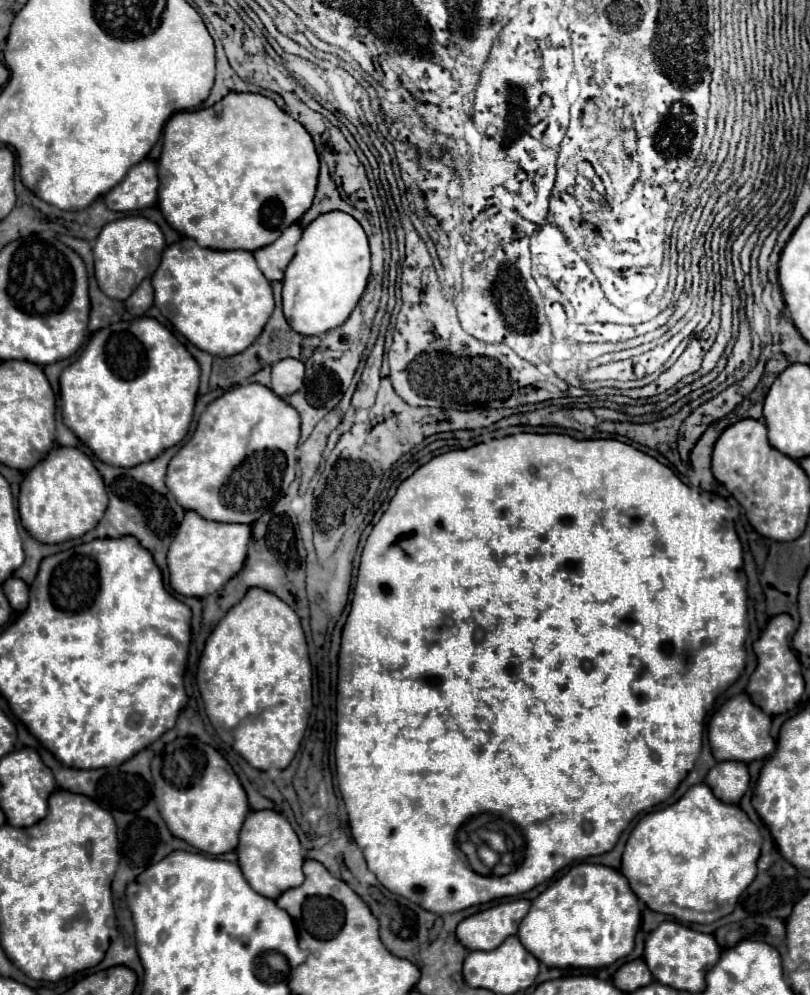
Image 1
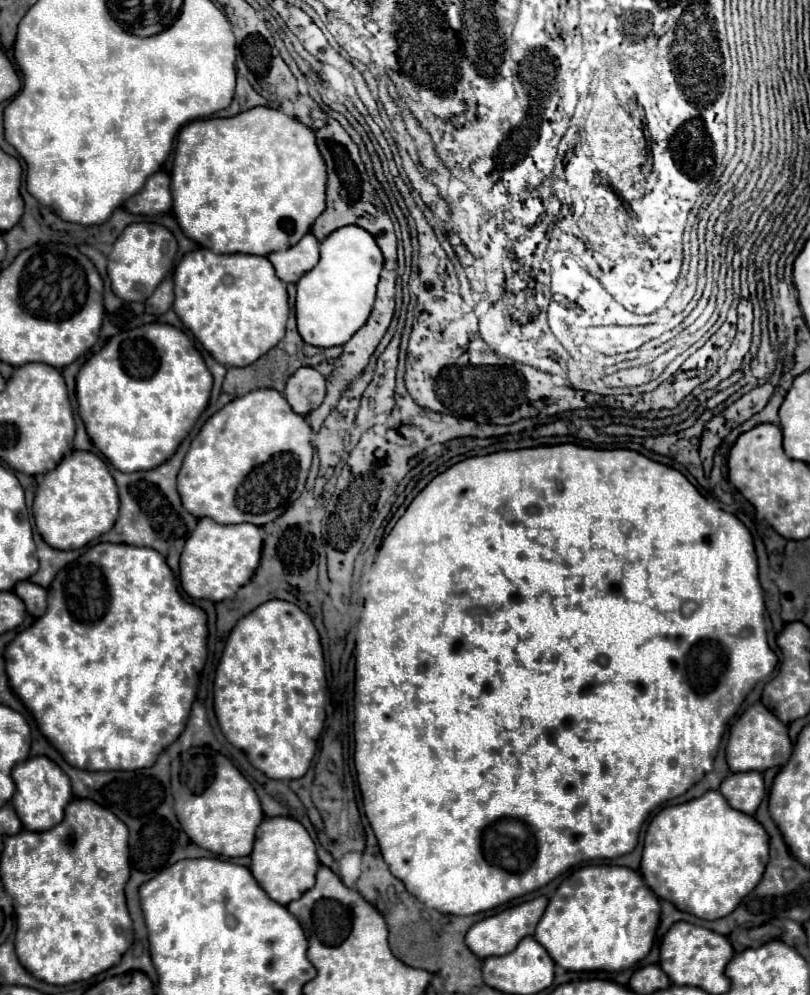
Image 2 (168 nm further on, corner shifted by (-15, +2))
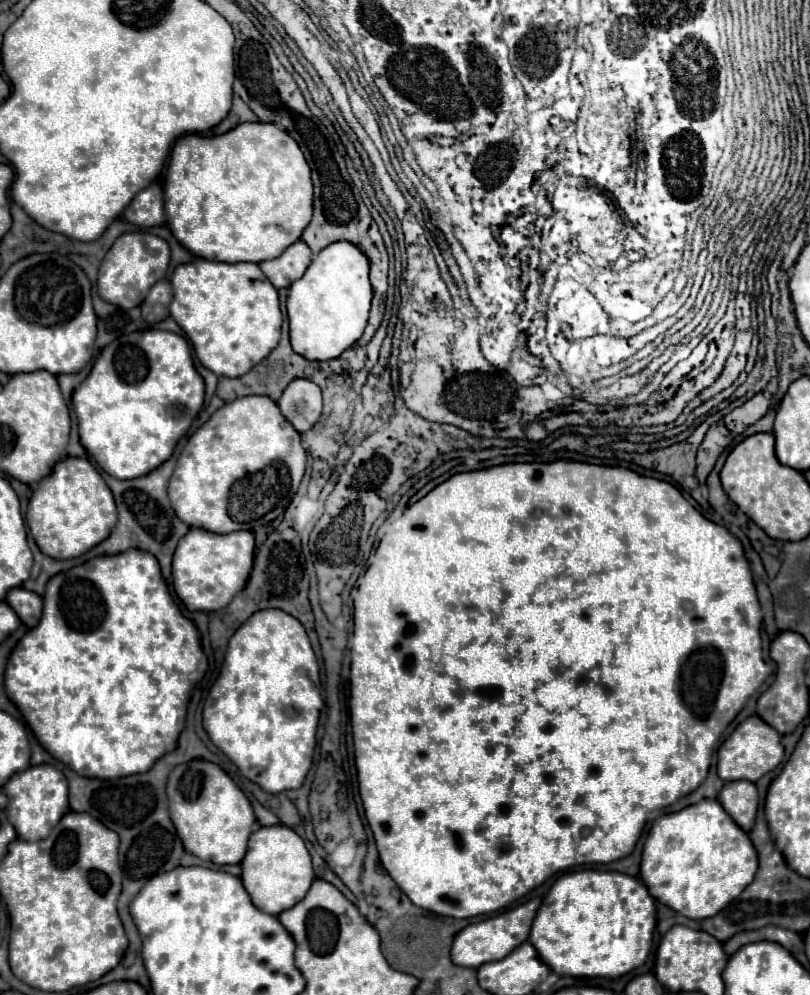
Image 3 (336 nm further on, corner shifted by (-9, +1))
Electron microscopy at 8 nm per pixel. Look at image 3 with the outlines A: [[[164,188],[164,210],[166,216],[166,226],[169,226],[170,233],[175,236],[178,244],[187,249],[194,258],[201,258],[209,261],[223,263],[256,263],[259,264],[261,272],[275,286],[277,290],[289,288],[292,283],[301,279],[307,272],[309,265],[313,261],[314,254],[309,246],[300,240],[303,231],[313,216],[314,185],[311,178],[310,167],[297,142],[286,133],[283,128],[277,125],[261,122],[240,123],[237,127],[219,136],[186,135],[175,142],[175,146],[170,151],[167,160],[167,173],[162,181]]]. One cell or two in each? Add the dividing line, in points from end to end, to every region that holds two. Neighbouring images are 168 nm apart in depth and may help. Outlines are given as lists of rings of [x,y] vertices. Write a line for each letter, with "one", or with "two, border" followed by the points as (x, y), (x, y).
A: two, border (300, 240), (289, 244), (277, 256), (257, 263)

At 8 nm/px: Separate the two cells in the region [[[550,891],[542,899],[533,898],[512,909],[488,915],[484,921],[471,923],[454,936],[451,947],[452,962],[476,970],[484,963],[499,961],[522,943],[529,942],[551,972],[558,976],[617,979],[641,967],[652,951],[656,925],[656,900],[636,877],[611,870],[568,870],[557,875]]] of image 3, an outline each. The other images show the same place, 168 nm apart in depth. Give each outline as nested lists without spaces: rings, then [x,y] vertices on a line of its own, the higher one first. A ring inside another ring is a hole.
[[[568,870],[557,875],[535,914],[528,942],[551,972],[558,976],[617,979],[641,967],[652,951],[656,925],[656,900],[636,877],[611,870]]]
[[[540,898],[530,899],[518,907],[502,910],[494,913],[493,916],[488,915],[484,921],[471,923],[459,930],[459,933],[454,936],[455,939],[452,941],[450,950],[452,962],[457,966],[476,970],[484,963],[499,961],[501,958],[507,957],[517,946],[528,942],[531,926],[541,902]]]

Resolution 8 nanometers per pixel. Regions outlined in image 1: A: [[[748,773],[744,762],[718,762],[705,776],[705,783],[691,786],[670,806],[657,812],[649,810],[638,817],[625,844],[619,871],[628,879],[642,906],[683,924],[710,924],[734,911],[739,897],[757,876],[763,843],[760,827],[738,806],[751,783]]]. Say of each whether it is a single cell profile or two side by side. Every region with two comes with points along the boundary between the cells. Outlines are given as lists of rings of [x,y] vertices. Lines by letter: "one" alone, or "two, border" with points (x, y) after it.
A: two, border (704, 784), (721, 801), (737, 805)

